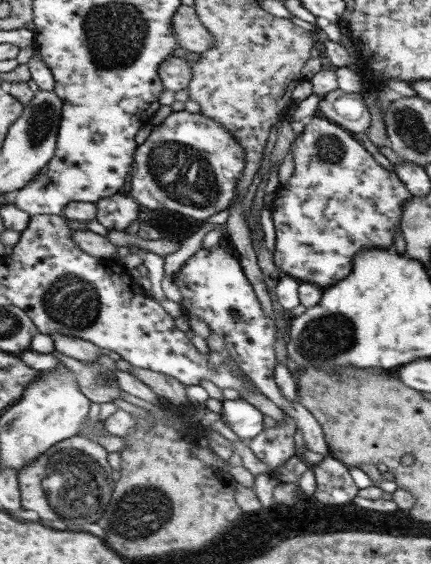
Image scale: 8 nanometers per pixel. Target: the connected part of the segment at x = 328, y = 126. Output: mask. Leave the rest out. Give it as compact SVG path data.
M312 116L312 119L304 126L302 132L295 136L289 150L292 155L292 174L287 180L279 185L279 188L273 190L273 197L268 206L268 209L271 212L273 229L275 230L272 261L276 266L276 270L285 273L287 276L290 276L299 282L314 284L325 289L350 274L350 270L352 270L352 256L355 257L358 250L360 250L360 252L366 250L366 248L368 248L368 250L388 250L388 248L394 244L393 234L399 230L401 206L406 201L409 201L409 198L412 196L408 190L406 190L402 181L396 176L396 173L394 171L388 171L380 166L380 164L376 163L372 155L364 149L360 141L353 134L323 117Z

